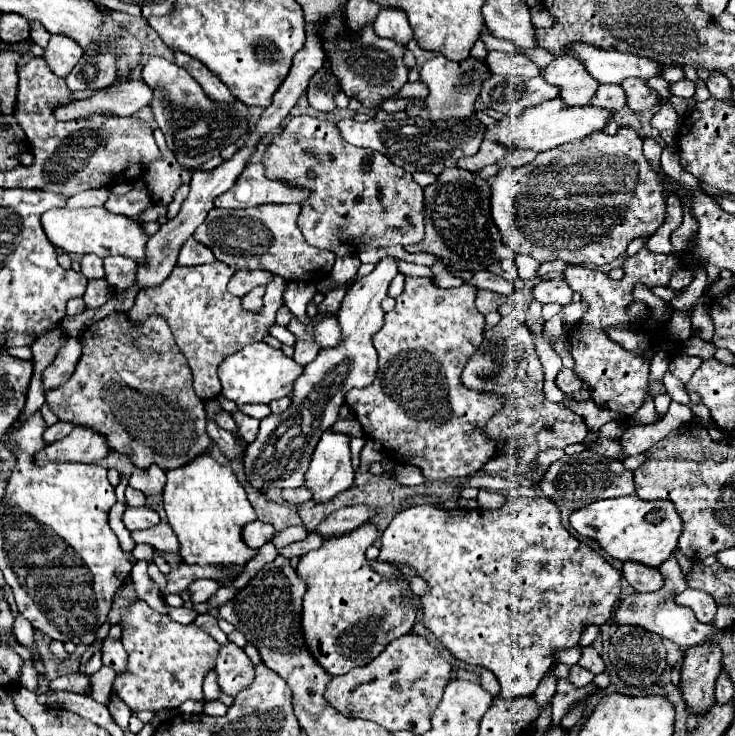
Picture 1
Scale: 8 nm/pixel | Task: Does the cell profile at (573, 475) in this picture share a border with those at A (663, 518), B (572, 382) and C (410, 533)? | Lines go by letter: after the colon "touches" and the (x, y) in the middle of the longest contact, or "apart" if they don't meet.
A: touches (603, 500)
B: apart
C: touches (551, 500)

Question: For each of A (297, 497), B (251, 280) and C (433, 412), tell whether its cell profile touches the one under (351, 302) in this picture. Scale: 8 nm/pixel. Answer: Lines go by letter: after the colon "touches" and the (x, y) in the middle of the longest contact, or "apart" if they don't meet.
A: touches (292, 488)
B: apart
C: touches (377, 357)

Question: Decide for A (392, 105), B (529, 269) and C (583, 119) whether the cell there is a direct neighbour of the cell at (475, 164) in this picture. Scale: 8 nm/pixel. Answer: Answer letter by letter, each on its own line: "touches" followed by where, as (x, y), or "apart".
A: apart
B: apart
C: touches (498, 141)

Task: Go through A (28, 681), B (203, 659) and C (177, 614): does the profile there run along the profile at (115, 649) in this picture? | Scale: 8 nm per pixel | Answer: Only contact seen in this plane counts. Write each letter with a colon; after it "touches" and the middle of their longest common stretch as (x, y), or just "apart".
A: apart
B: touches (127, 657)
C: apart

